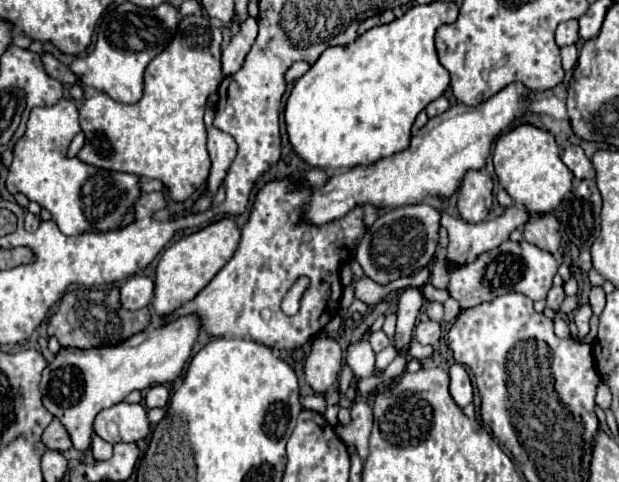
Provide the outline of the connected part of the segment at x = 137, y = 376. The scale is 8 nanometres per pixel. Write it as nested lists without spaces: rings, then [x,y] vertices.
[[[198,314],[180,316],[158,328],[150,326],[134,338],[122,342],[122,346],[94,348],[94,350],[70,350],[62,348],[56,358],[42,372],[44,406],[66,426],[76,450],[84,452],[92,442],[92,424],[100,410],[122,402],[134,390],[146,390],[154,384],[174,382],[198,340],[202,322]]]

